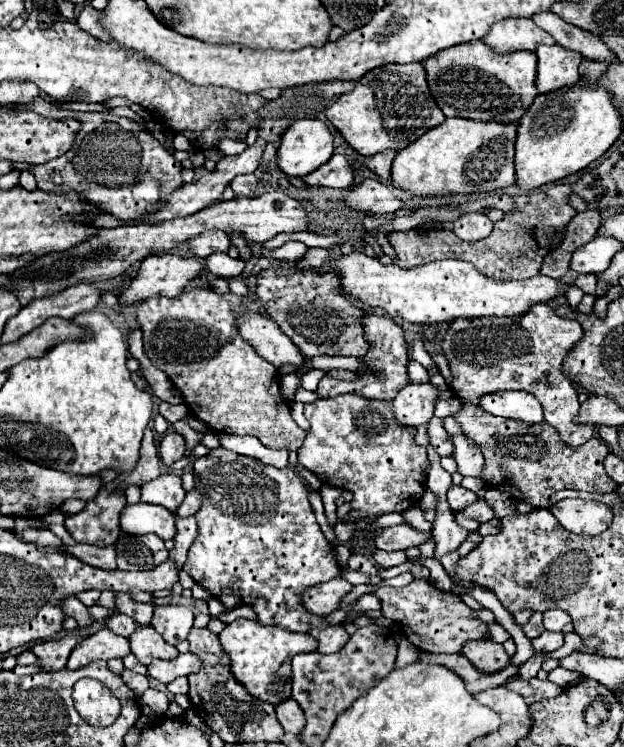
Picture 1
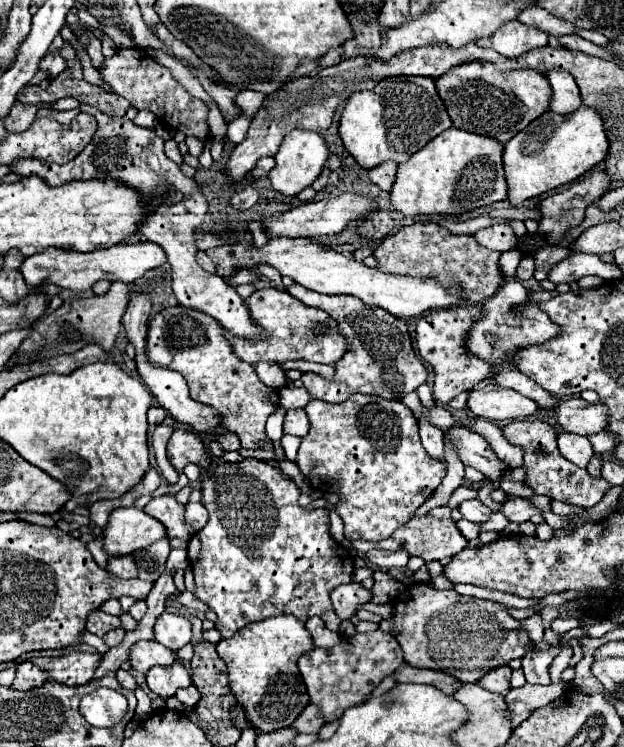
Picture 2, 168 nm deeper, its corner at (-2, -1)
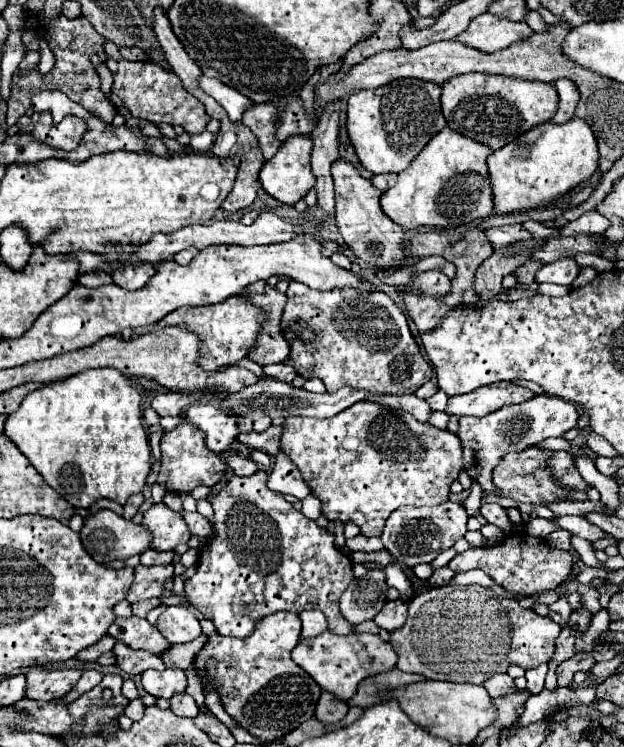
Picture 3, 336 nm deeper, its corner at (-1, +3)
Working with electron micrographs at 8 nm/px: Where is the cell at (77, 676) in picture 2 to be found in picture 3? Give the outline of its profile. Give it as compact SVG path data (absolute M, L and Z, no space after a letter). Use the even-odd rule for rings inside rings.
M33 666L27 672L27 698L43 700L47 698L63 698L81 678L81 670L63 668L63 670L47 670L43 666Z

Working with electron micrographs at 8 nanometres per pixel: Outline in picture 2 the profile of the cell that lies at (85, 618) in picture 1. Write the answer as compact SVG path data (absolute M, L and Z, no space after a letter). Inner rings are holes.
M96 610L96 612L92 612L90 616L88 616L88 632L92 632L92 634L96 634L96 636L104 636L106 632L110 632L110 630L114 630L114 628L120 628L122 624L120 624L120 618L118 616L110 616L110 614L104 614L104 612L100 612L100 610Z

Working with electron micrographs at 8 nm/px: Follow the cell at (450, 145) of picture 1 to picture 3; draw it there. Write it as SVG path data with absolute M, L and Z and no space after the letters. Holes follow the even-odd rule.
M443 128L415 156L415 160L403 172L399 172L397 184L383 192L383 212L403 228L451 228L469 224L481 216L489 216L493 212L493 188L487 170L489 154L489 146L465 138L451 128Z

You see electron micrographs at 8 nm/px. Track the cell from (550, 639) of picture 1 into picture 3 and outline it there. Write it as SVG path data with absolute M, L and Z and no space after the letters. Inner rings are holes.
M539 664L531 670L525 670L527 690L531 690L533 694L539 694L543 690L543 684L545 684L545 674L547 674L547 664Z

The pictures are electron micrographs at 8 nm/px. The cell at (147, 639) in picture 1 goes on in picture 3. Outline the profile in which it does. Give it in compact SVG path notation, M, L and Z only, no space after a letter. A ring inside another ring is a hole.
M117 642L113 648L113 654L117 656L117 666L129 676L143 674L149 668L165 670L165 662L161 660L159 654L153 654L149 650L135 650L125 642Z

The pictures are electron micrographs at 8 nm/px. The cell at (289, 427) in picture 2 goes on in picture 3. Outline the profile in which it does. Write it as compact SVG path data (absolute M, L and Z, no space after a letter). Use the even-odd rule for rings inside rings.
M269 426L267 432L259 434L259 432L249 432L249 434L239 434L237 442L255 450L261 450L265 454L269 454L271 458L277 458L279 454L279 446L281 446L281 434L283 434L283 426Z

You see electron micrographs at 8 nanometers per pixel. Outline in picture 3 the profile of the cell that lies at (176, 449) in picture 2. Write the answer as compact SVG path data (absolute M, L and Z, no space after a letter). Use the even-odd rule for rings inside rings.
M181 422L175 430L165 432L161 438L161 470L157 476L157 482L163 484L169 492L191 492L195 486L213 486L221 480L221 476L227 470L227 464L221 460L221 456L207 450L203 442L203 432L191 426L189 422Z

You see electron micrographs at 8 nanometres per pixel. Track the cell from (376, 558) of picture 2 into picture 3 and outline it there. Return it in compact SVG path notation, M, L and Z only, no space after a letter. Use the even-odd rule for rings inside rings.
M361 534L347 540L347 548L349 548L349 552L357 552L357 550L361 550L361 552L381 552L381 550L385 550L381 538L367 538L367 536L361 536Z

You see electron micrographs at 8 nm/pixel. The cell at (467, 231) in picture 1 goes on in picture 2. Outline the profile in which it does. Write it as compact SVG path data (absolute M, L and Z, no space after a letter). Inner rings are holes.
M496 224L490 228L484 228L478 232L478 242L482 246L486 246L488 250L498 250L498 252L506 252L512 250L518 242L514 230L510 228L510 224Z

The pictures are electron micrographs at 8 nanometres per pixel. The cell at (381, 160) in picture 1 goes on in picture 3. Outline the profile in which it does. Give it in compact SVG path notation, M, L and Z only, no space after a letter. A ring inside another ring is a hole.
M375 174L375 176L371 178L371 182L373 182L375 188L379 188L381 192L385 192L385 190L389 190L391 186L395 186L397 174Z

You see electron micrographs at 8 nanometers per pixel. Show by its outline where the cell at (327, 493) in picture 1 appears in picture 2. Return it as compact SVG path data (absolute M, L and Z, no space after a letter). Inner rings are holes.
M330 511L330 533L334 540L344 539L344 524L340 516L335 511Z

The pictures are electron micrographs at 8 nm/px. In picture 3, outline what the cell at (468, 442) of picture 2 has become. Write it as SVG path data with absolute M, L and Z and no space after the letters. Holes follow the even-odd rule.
M537 446L523 450L523 452L509 452L501 458L501 464L495 466L493 482L497 488L501 488L509 498L517 502L531 502L531 504L543 504L543 502L557 502L557 500L585 500L585 494L579 494L575 490L561 490L555 486L551 474L549 474L549 458L551 452L541 450Z

